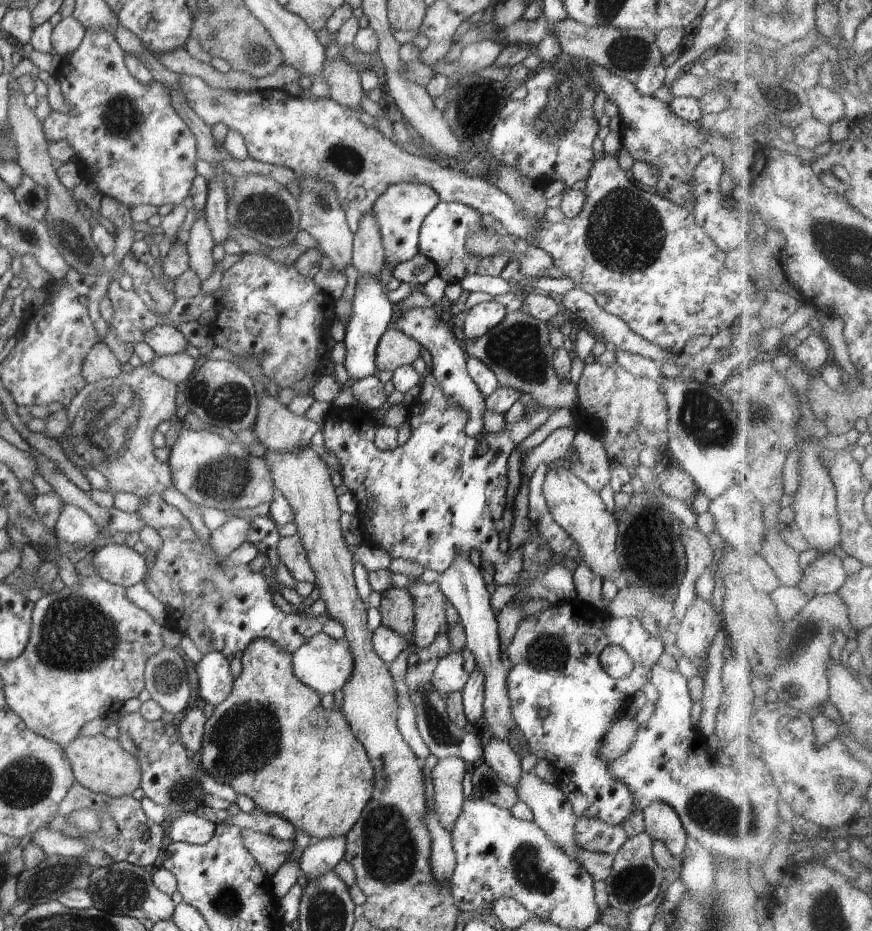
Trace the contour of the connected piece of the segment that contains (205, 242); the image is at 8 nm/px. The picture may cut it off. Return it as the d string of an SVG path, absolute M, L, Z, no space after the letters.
M204 216L196 217L186 236L187 249L189 250L189 268L204 282L212 276L216 266L212 258L212 248L214 248L215 242Z

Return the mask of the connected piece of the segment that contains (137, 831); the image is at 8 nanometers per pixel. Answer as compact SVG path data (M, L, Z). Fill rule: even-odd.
M78 781L68 789L66 796L60 801L59 811L49 822L48 829L62 832L64 836L81 838L90 844L91 850L96 849L108 855L114 863L127 862L137 867L151 868L156 860L162 856L162 850L168 841L164 834L164 828L148 819L140 801L131 795L123 797L111 797L102 793L95 793ZM81 809L93 810L101 818L102 830L82 831L69 823L69 816L74 811Z

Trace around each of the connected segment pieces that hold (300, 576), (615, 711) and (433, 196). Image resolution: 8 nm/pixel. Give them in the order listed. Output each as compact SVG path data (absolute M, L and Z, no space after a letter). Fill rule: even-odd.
M300 535L281 537L277 544L277 555L279 562L282 562L288 568L288 572L294 580L315 584L316 577L308 562Z
M572 606L546 607L546 614L540 611L533 617L522 619L512 642L506 652L510 670L507 676L507 689L510 699L512 718L527 740L529 754L548 760L558 772L556 786L566 795L577 817L598 819L611 825L620 825L636 810L632 793L609 772L609 764L599 755L599 748L612 725L631 704L636 690L642 690L649 682L650 668L664 651L663 642L653 635L652 628L644 626L638 618L632 616L612 617L610 624L592 624L584 618L574 616ZM608 645L621 646L633 660L632 672L623 679L612 678L599 661L599 654ZM548 710L546 718L540 718L538 712Z
M401 182L388 187L373 203L372 212L377 218L385 248L385 262L393 268L419 253L419 230L424 218L440 202L437 192L427 184Z

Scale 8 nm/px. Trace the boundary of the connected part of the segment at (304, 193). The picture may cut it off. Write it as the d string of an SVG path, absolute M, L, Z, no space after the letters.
M298 177L301 194L297 200L301 219L299 227L306 230L318 242L317 249L328 258L330 269L344 273L346 267L353 262L354 235L350 230L344 209L338 202L335 188L315 177Z

